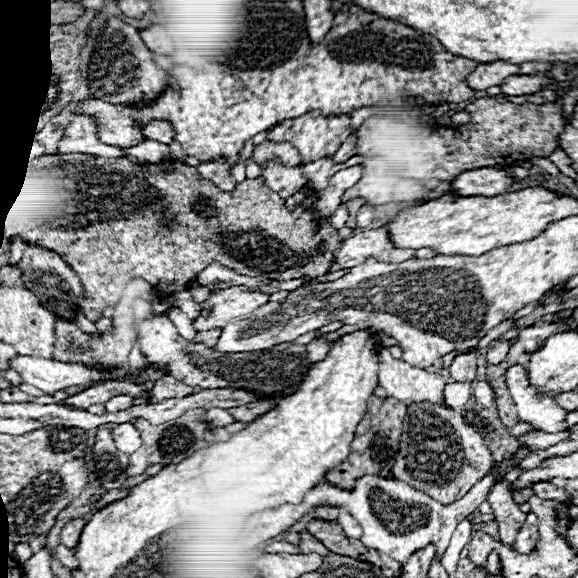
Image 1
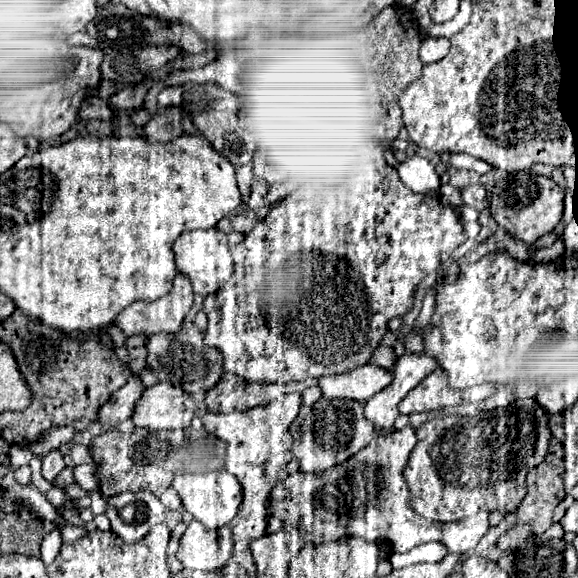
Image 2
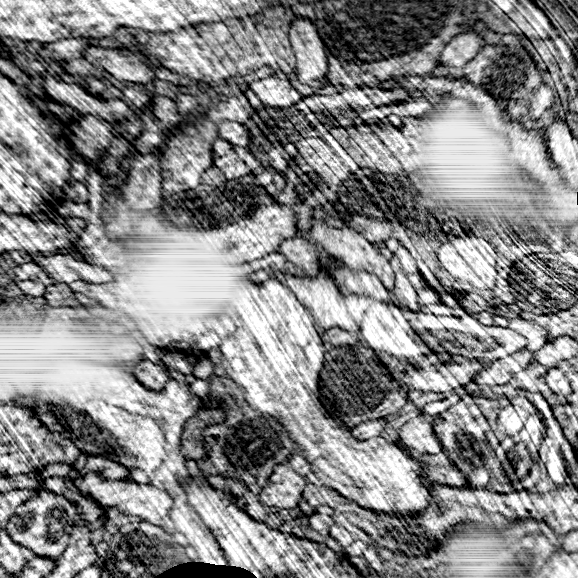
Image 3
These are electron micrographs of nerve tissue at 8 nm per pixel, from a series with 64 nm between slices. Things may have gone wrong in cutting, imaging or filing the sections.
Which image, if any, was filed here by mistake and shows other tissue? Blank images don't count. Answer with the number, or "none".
2

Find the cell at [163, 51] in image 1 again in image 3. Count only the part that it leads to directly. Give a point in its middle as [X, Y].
[465, 47]

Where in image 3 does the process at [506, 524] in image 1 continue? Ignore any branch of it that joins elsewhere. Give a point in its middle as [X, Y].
[82, 554]

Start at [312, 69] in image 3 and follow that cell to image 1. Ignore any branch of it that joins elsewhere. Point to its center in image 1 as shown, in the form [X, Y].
[319, 19]

